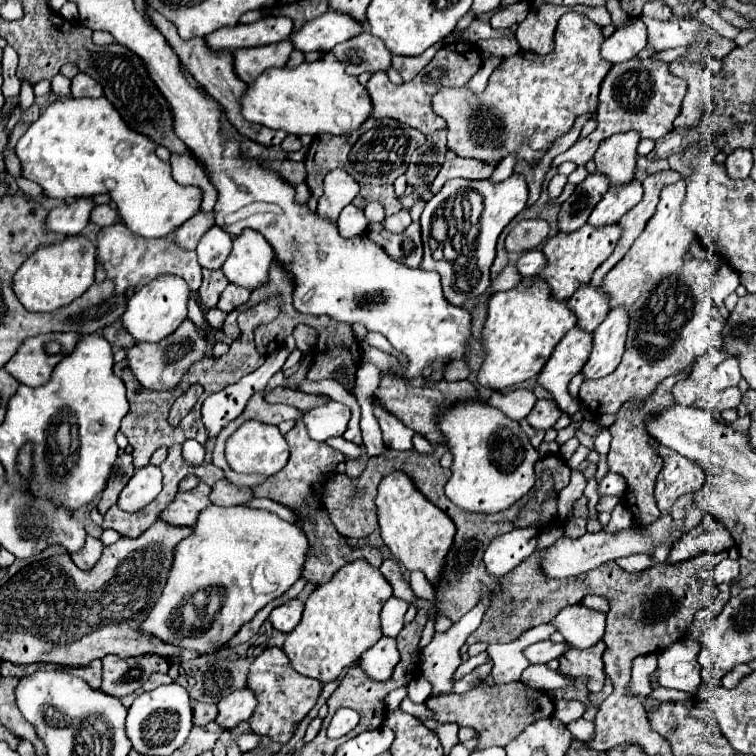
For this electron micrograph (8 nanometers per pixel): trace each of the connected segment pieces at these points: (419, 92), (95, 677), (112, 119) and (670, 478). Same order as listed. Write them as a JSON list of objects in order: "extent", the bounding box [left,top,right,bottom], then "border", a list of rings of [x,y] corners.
[{"extent":[367,42,483,134],"border":[[[451,42],[445,44],[435,58],[411,80],[403,84],[393,84],[387,76],[387,72],[375,72],[371,80],[367,82],[369,94],[373,98],[373,114],[375,118],[395,118],[403,124],[409,124],[411,128],[421,130],[423,134],[433,134],[437,130],[447,130],[447,122],[437,116],[431,108],[431,98],[441,90],[441,88],[459,88],[463,86],[483,64],[481,50],[475,44],[467,42]]]},{"extent":[64,659,103,688],"border":[[[95,659],[91,664],[83,667],[77,668],[64,668],[71,674],[85,678],[87,684],[91,684],[93,688],[101,688],[101,670],[103,670],[103,666],[101,666],[101,659]]]},{"extent":[15,98,201,238],"border":[[[61,98],[55,100],[37,122],[19,138],[15,154],[23,164],[23,176],[43,186],[49,198],[91,198],[99,192],[105,192],[117,202],[121,220],[143,238],[161,238],[181,226],[189,216],[199,212],[201,206],[201,188],[181,186],[171,176],[169,162],[163,162],[155,154],[155,144],[149,136],[133,132],[119,112],[105,98]]]},{"extent":[649,438,705,512],"border":[[[649,438],[649,444],[665,462],[655,484],[659,510],[665,512],[665,508],[673,506],[673,500],[683,496],[685,492],[695,492],[705,484],[705,470],[699,462],[679,456],[679,452],[673,452],[673,448],[661,444],[657,438]]]}]

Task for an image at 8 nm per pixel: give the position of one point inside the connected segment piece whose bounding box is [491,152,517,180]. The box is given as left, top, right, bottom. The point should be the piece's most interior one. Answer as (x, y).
(506, 166)

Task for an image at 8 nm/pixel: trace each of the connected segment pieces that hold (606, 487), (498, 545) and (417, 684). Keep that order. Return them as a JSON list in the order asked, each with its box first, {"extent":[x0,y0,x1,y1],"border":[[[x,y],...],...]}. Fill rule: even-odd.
[{"extent":[599,472,627,498],"border":[[[609,472],[609,474],[605,476],[605,480],[599,482],[599,494],[601,494],[601,496],[605,496],[605,494],[615,494],[615,496],[621,498],[621,496],[625,496],[625,488],[627,488],[625,480],[623,480],[621,476],[613,474],[613,472]]]},{"extent":[483,526,541,578],"border":[[[525,526],[513,528],[511,532],[497,536],[483,554],[487,572],[493,578],[507,576],[537,550],[539,534],[541,532],[535,532],[535,526]]]},{"extent":[407,676,431,704],"border":[[[417,676],[417,678],[411,680],[411,684],[407,686],[407,690],[409,690],[409,698],[411,698],[415,704],[421,704],[421,702],[425,702],[425,700],[429,698],[429,694],[431,694],[431,684],[429,684],[423,676]]]}]

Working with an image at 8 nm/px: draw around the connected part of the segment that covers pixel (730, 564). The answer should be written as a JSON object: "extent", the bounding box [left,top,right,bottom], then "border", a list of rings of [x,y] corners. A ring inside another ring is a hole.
{"extent":[715,558,739,584],"border":[[[725,558],[723,562],[717,564],[715,568],[715,582],[721,584],[721,582],[731,582],[739,578],[739,562],[737,560],[731,560],[731,558]]]}

